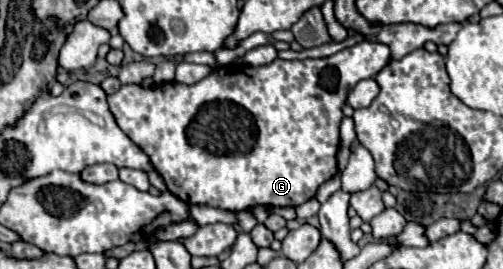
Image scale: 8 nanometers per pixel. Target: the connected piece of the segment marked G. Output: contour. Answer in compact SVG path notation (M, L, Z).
M362 41L324 59L276 59L264 67L224 65L194 85L164 83L154 89L122 85L108 97L108 105L118 127L150 157L168 191L184 203L230 211L254 205L298 207L312 199L318 187L338 173L338 129L344 117L342 105L346 101L346 91L362 79L374 77L390 61L390 47Z

